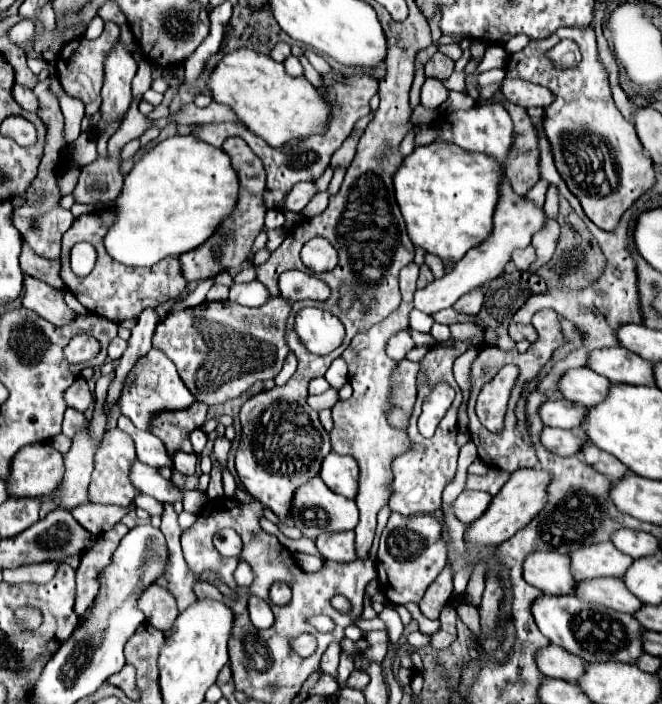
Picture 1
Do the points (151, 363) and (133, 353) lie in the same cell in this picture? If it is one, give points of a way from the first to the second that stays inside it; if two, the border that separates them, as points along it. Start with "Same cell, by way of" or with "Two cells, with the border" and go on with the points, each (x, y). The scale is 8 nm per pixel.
Two cells, with the border (116, 404), (120, 399), (127, 375), (134, 368), (135, 363), (152, 348)

